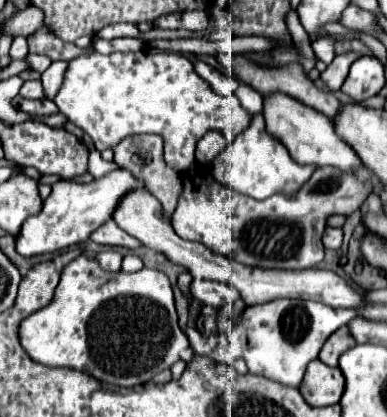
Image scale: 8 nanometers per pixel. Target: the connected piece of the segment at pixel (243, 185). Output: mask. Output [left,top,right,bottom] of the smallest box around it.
[210,113,316,199]

